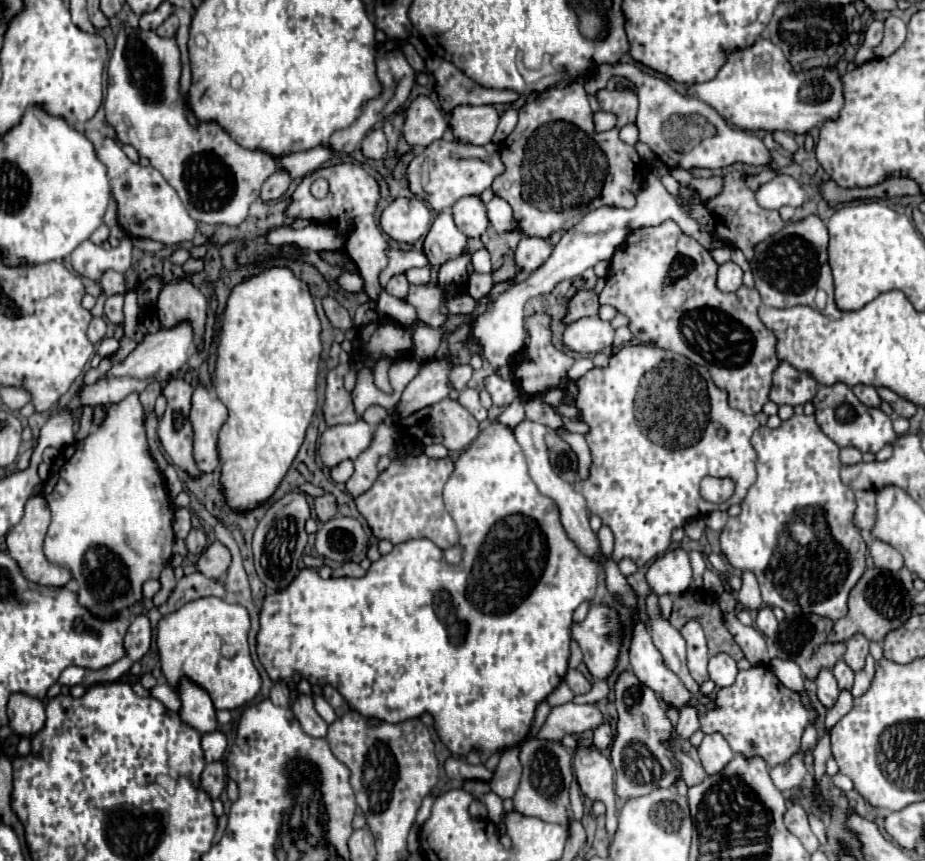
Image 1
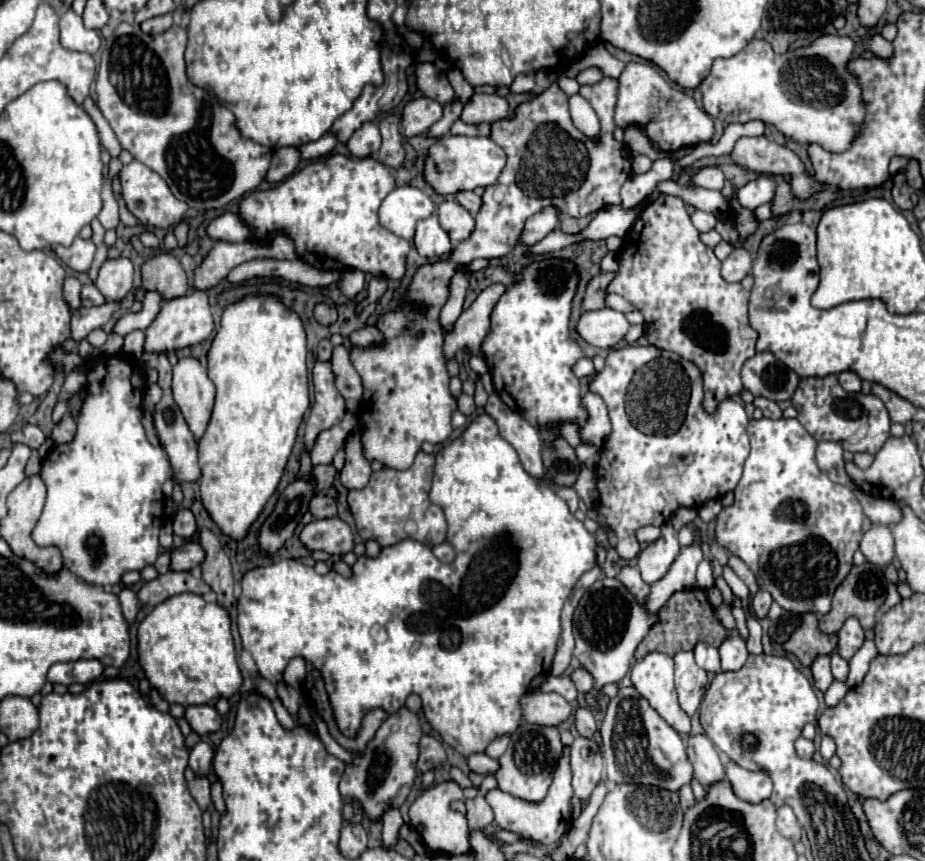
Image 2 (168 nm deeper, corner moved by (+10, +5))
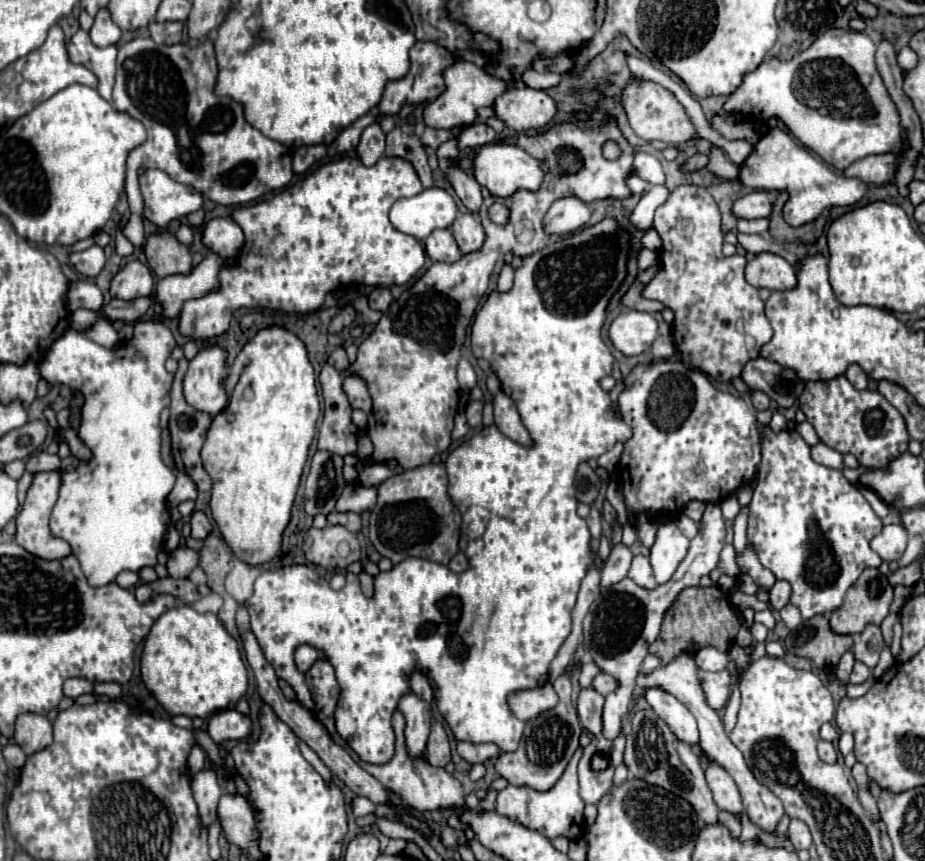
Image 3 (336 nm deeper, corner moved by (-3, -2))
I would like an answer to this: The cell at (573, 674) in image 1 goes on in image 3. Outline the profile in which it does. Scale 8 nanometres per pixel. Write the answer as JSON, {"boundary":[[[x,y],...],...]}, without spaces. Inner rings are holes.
{"boundary":[[[601,672],[601,674],[599,674],[595,680],[593,680],[593,688],[595,688],[597,692],[601,692],[603,696],[607,696],[609,692],[617,690],[617,682],[613,680],[613,676],[609,676],[609,674]]]}

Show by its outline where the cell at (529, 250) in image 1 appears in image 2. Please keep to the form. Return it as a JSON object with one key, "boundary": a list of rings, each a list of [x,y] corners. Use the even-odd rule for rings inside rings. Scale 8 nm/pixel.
{"boundary":[[[546,207],[540,213],[532,215],[520,235],[520,243],[524,245],[536,245],[538,241],[542,241],[550,231],[554,231],[558,227],[558,219],[560,213],[554,207]]]}

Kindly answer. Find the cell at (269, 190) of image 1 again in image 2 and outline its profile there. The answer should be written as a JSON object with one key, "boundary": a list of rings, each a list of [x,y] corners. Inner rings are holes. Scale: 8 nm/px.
{"boundary":[[[282,147],[274,153],[270,169],[266,173],[266,181],[268,183],[280,183],[282,179],[286,179],[296,167],[300,165],[300,155],[298,149],[294,147]]]}

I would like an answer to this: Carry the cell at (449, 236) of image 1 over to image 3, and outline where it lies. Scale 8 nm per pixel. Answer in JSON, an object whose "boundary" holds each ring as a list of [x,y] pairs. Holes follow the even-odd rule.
{"boundary":[[[433,230],[425,240],[425,252],[433,262],[457,262],[463,256],[451,230]]]}

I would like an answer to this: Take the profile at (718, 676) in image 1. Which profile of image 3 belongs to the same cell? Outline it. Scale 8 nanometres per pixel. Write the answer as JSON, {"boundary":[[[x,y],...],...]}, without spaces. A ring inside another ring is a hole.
{"boundary":[[[701,648],[695,654],[695,664],[699,670],[719,672],[729,664],[729,656],[725,652],[719,652],[717,648]]]}

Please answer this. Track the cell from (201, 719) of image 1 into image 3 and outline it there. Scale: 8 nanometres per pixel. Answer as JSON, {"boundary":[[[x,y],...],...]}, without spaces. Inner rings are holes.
{"boundary":[[[221,710],[209,720],[209,736],[219,744],[223,740],[241,740],[251,734],[253,722],[237,710]]]}

